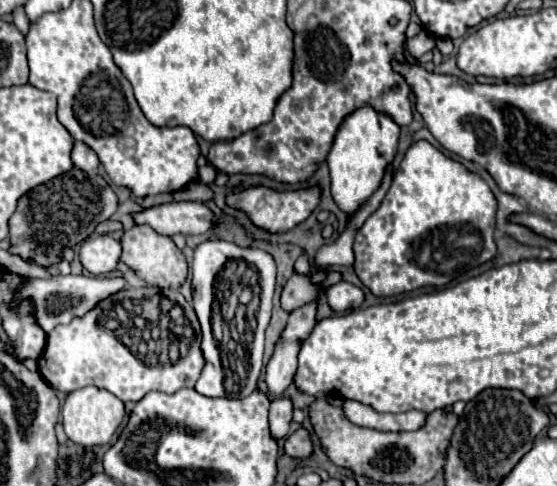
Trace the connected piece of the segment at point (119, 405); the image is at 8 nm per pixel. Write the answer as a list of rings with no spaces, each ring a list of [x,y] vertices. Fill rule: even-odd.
[[[82,387],[72,393],[68,393],[64,405],[62,405],[62,423],[68,439],[78,445],[104,445],[112,439],[114,431],[120,427],[124,419],[124,403],[112,395],[106,389],[98,387]]]

